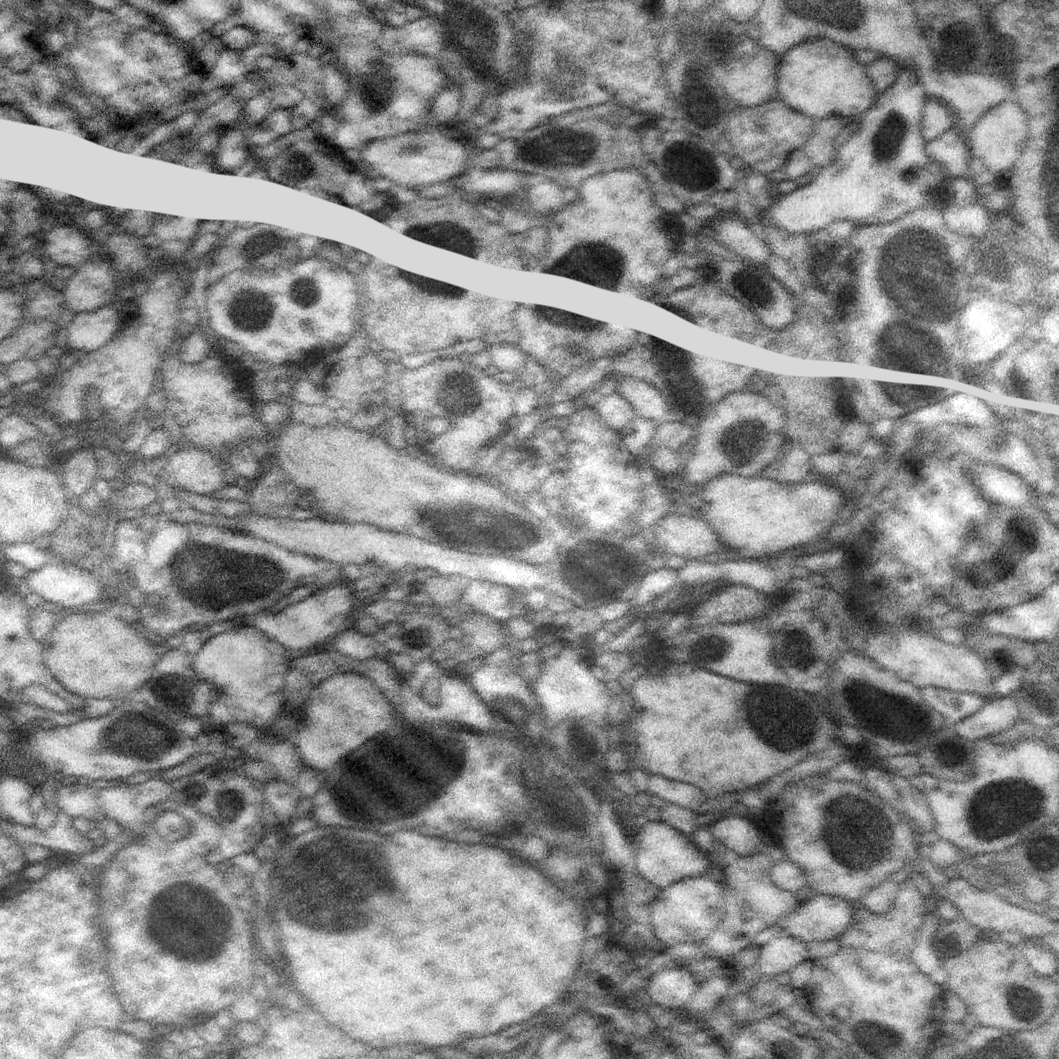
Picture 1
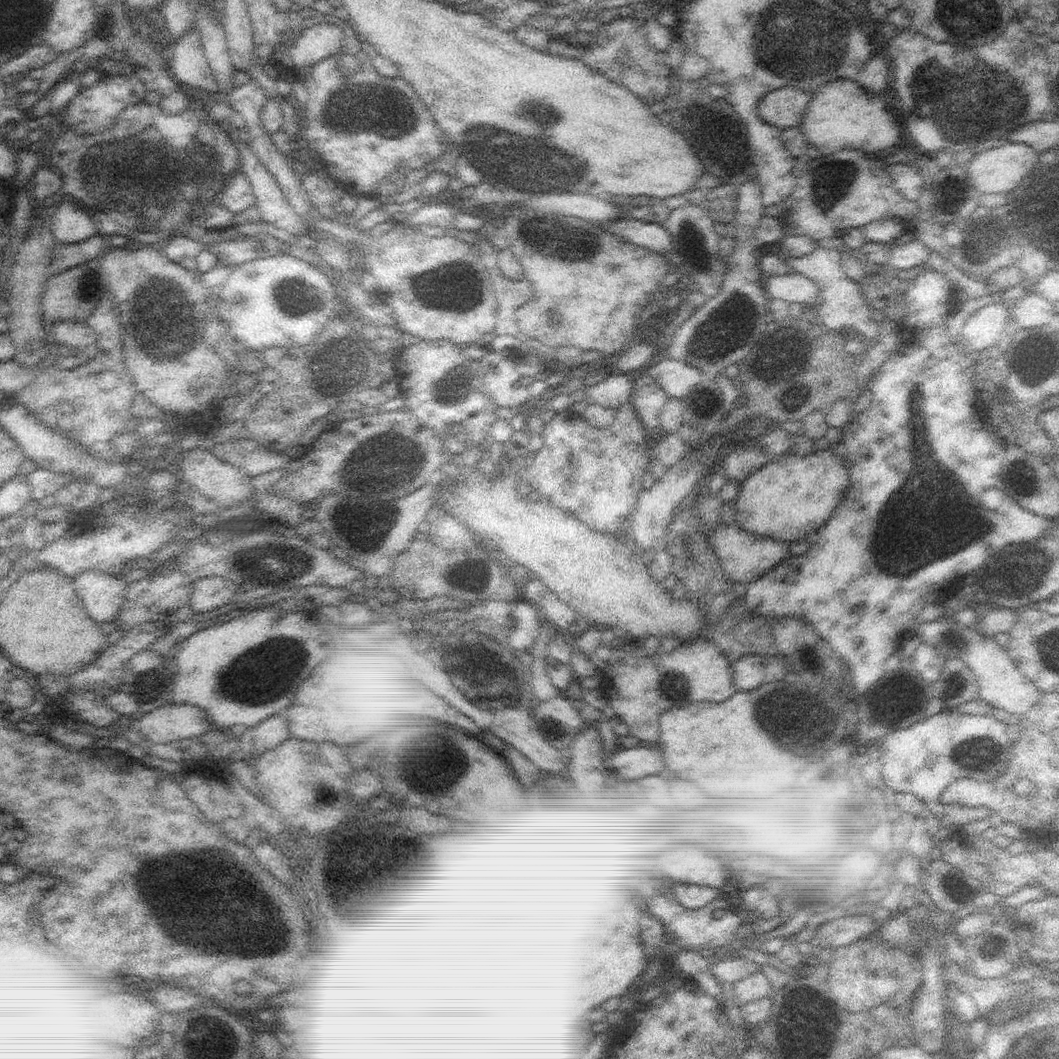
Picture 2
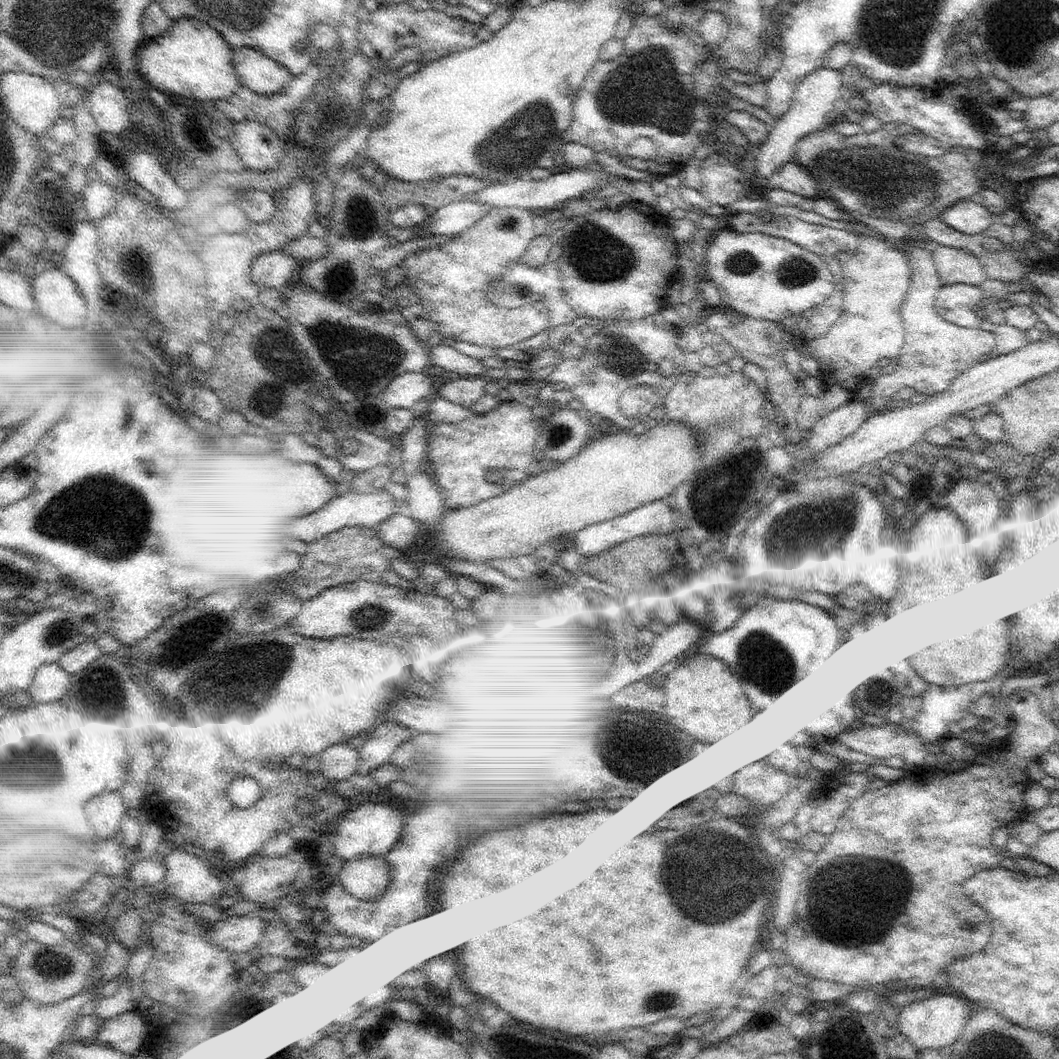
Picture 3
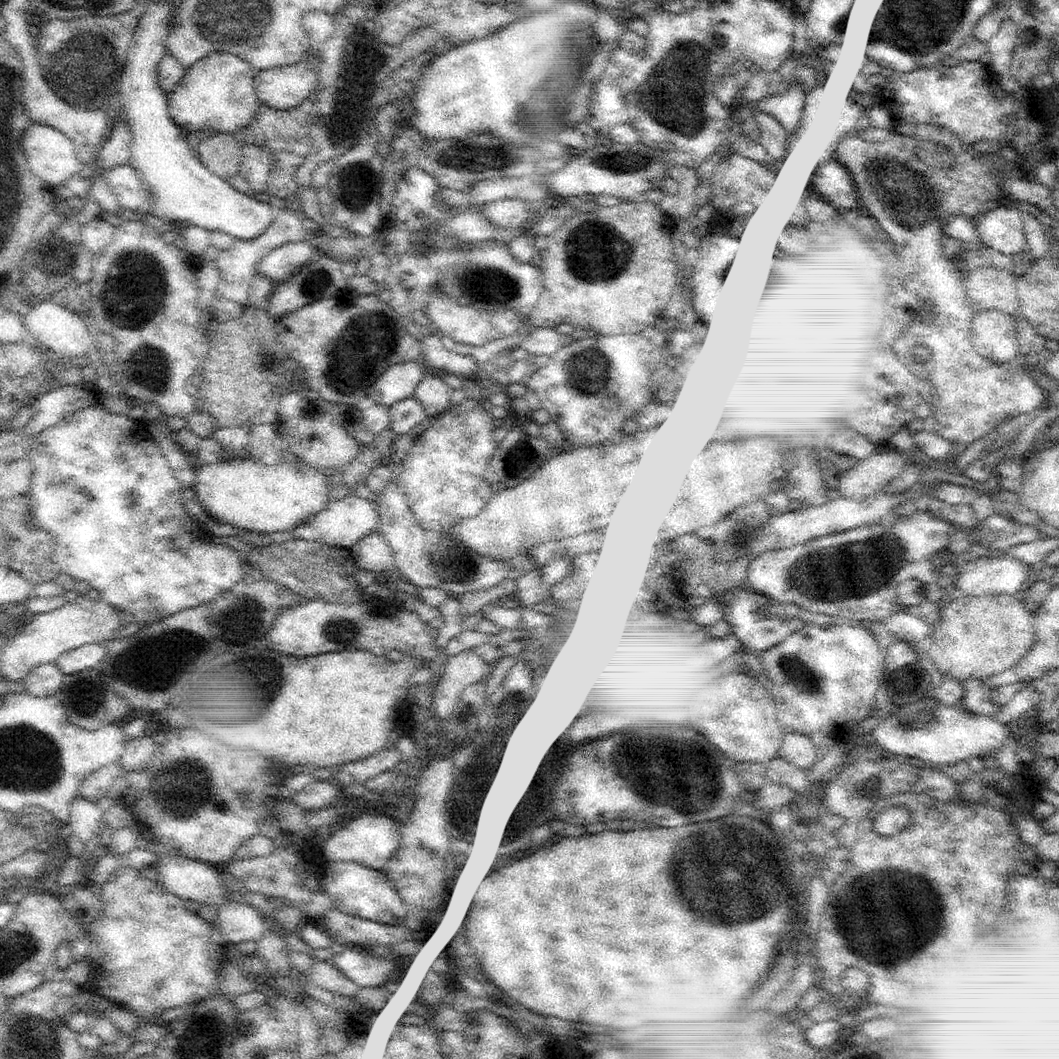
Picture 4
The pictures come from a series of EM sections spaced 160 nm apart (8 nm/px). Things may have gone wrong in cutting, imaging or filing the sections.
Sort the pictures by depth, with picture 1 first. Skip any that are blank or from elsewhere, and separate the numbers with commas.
1, 4, 3, 2

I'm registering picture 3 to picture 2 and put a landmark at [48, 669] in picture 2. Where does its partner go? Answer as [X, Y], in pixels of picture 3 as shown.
[967, 678]

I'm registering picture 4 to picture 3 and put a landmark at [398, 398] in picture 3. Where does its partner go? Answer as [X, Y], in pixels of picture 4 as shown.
[376, 396]

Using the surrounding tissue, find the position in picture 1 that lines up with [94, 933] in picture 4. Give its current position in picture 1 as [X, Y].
[930, 974]

